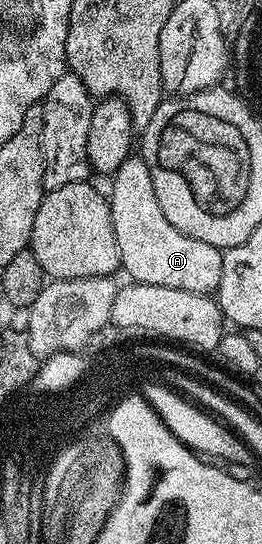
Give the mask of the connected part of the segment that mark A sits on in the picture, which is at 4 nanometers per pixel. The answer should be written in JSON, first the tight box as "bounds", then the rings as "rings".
{"bounds":[108,157,223,296],"rings":[[[141,157],[126,159],[124,165],[116,169],[111,183],[114,184],[108,190],[108,198],[116,245],[122,258],[121,270],[126,270],[129,278],[136,283],[168,285],[168,289],[213,296],[220,285],[223,252],[180,233],[180,229],[164,217],[164,209],[160,209],[160,201],[156,201],[152,173],[148,173],[145,161]]]}

